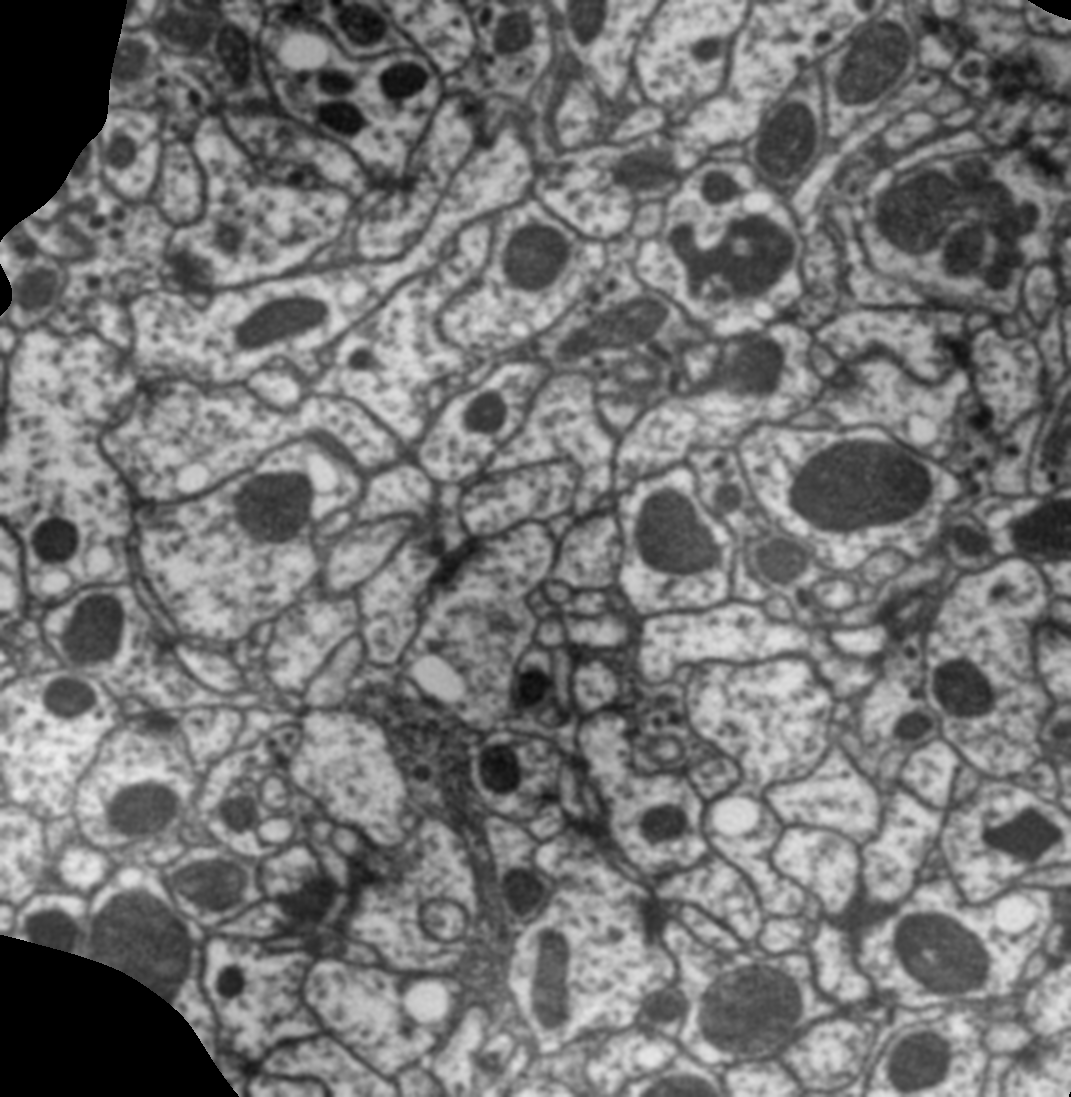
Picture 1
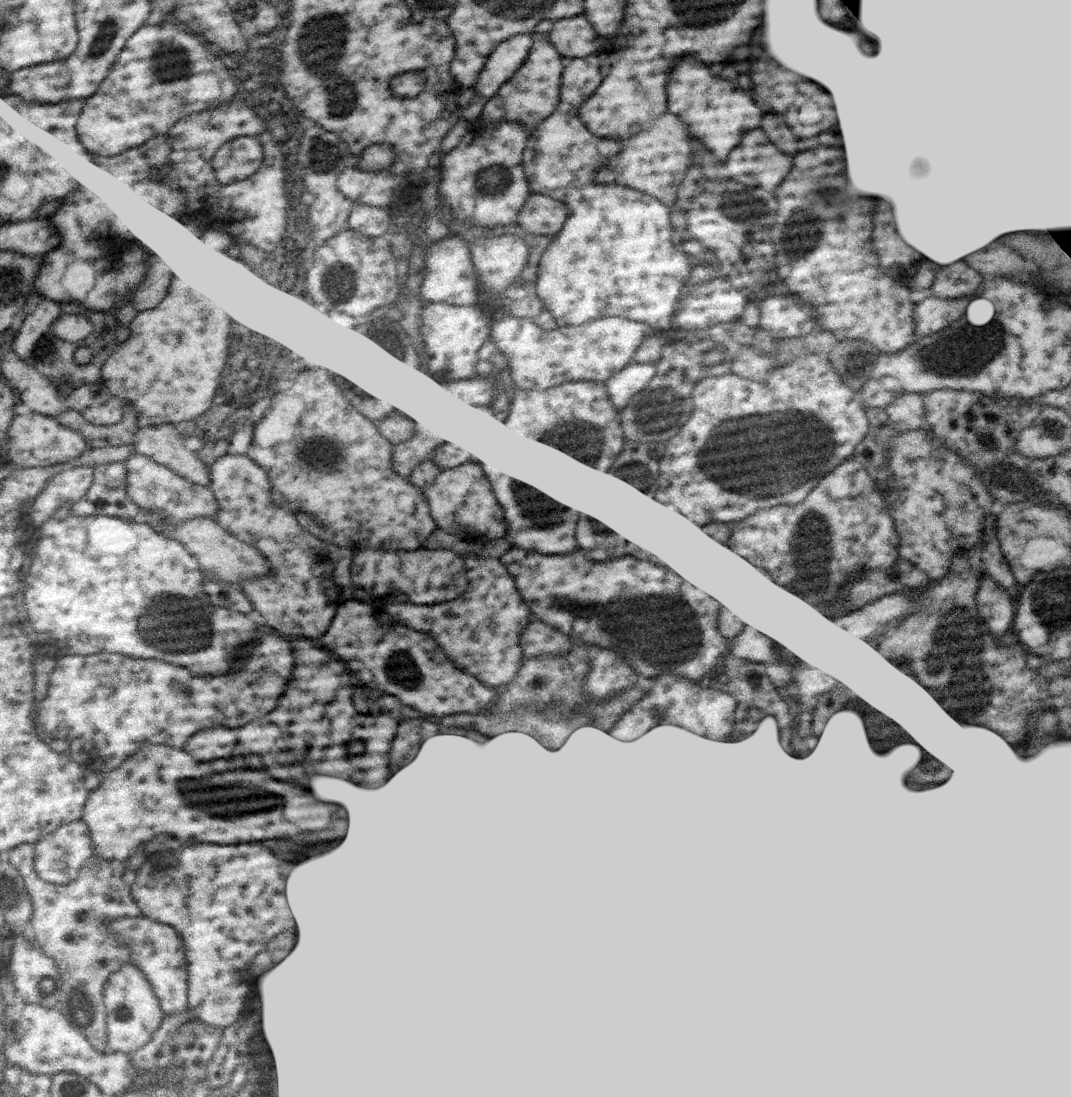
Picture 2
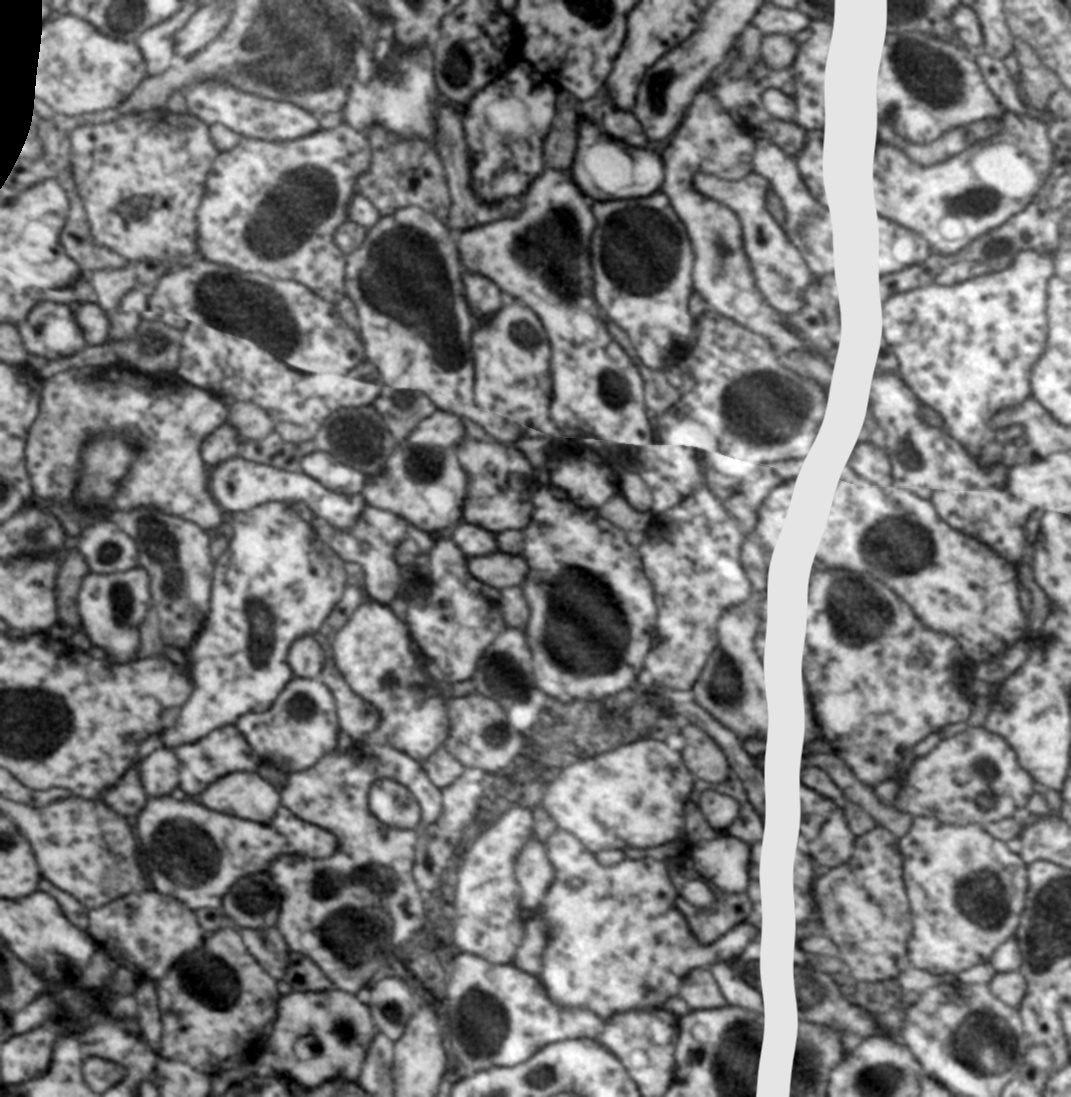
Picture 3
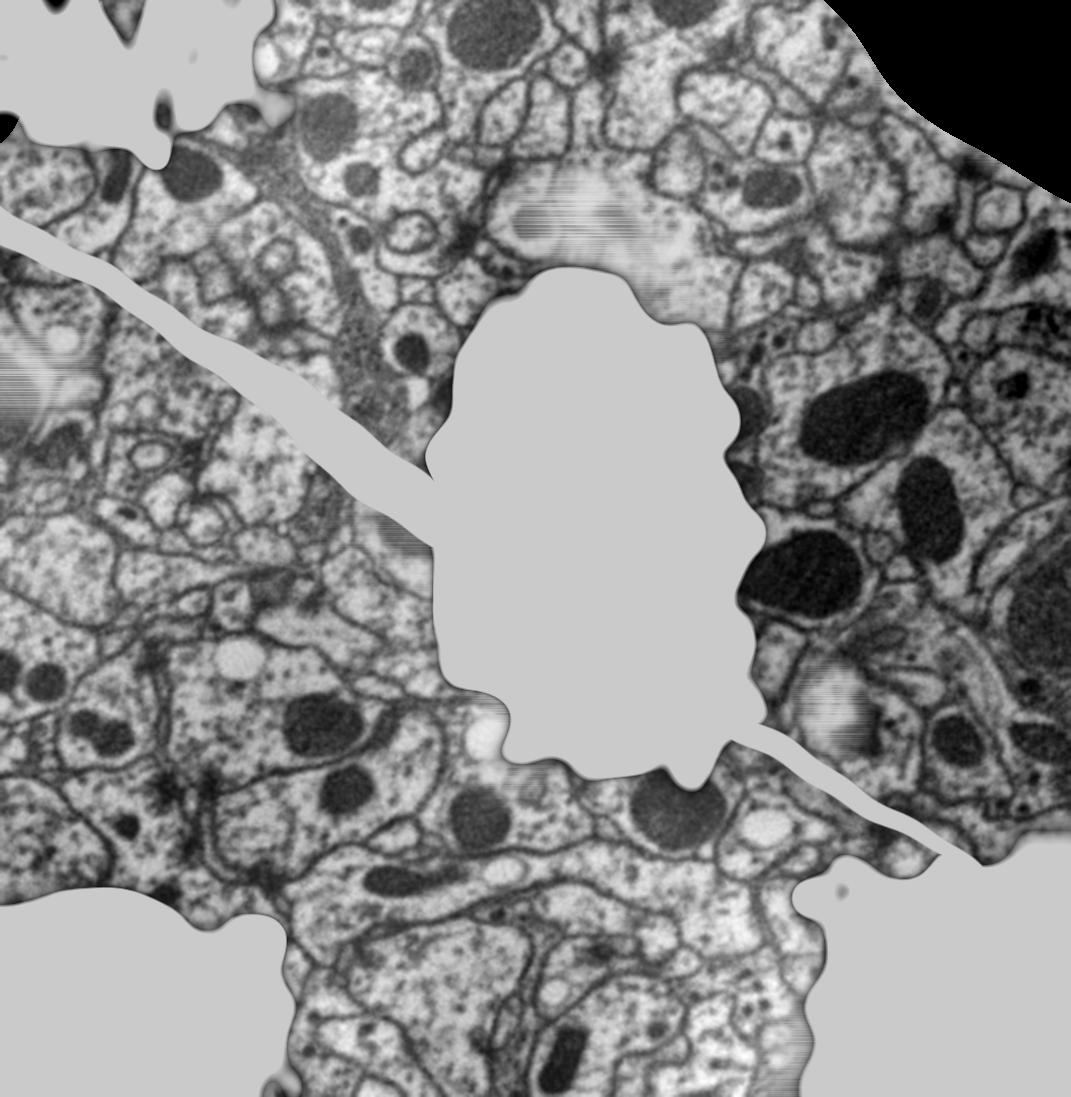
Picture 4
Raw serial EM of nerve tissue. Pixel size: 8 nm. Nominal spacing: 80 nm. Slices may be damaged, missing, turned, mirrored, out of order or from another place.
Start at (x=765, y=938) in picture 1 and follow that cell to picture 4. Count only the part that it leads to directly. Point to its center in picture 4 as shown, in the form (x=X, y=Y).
(x=567, y=64)

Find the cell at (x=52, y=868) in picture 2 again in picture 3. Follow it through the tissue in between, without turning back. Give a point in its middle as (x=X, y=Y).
(x=1056, y=487)

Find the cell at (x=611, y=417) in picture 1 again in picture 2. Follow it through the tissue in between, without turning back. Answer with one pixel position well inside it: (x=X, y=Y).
(x=536, y=638)

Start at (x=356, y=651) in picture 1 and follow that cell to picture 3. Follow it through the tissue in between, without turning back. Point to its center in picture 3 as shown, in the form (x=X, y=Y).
(x=704, y=759)

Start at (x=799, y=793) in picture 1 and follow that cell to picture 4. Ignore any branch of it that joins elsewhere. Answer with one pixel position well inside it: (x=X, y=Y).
(x=678, y=172)

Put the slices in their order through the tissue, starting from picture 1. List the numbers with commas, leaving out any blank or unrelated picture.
1, 2, 4, 3

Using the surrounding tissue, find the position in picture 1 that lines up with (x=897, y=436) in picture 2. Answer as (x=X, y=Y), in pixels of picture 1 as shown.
(x=993, y=467)

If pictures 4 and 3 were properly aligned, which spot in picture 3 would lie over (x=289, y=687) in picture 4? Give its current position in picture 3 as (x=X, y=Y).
(x=840, y=652)

